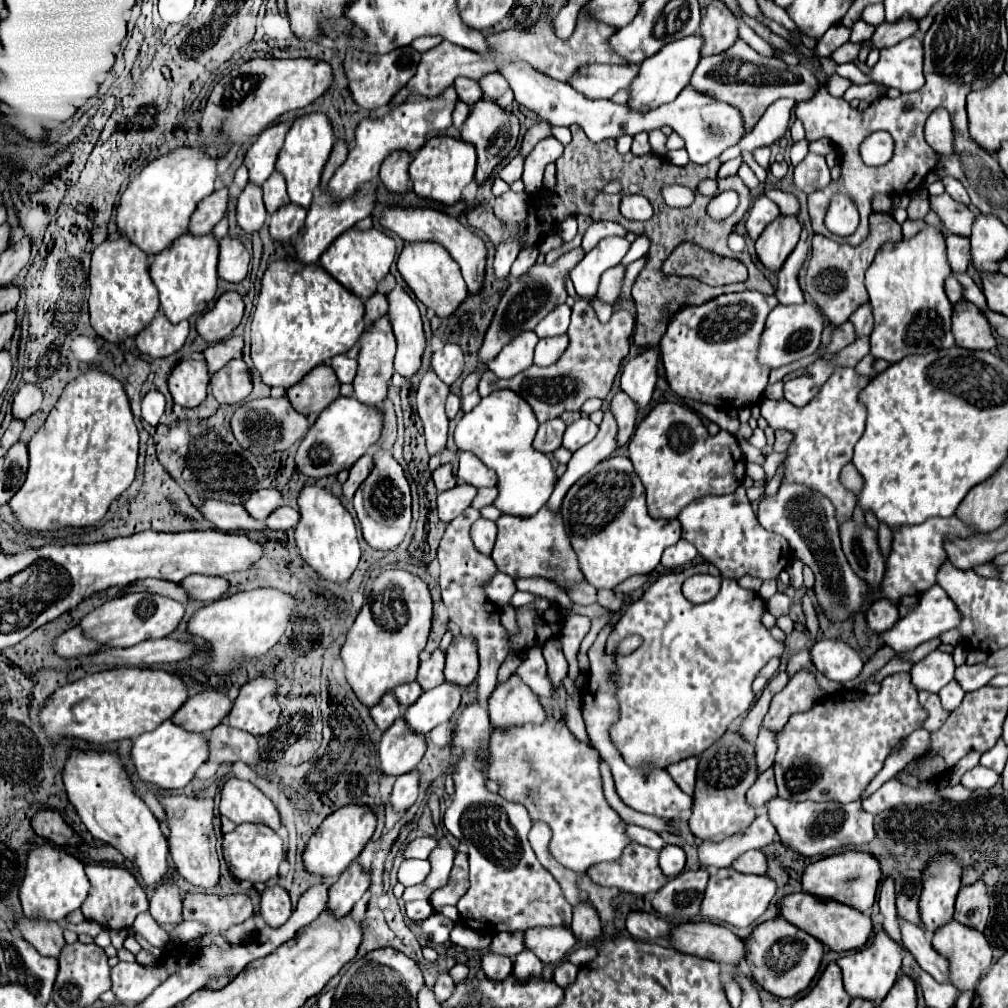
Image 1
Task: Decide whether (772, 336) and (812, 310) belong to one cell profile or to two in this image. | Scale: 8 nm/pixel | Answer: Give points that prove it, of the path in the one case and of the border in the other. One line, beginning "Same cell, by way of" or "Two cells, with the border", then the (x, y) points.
Same cell, by way of (789, 322)

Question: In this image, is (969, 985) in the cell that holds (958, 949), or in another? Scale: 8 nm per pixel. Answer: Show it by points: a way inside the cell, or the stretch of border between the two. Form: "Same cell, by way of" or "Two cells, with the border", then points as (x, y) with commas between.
Same cell, by way of (966, 967)

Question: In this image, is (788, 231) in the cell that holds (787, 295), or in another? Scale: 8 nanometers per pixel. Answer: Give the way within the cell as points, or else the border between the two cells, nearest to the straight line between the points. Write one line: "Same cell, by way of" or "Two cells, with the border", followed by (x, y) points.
Two cells, with the border (777, 273), (781, 270), (783, 263), (785, 263), (787, 257), (791, 255), (791, 253), (795, 250), (797, 243), (800, 241)

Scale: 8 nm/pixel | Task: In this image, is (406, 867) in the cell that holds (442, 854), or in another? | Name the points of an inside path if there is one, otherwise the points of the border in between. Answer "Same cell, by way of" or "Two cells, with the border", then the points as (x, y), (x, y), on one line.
Two cells, with the border (406, 888), (423, 883), (429, 876), (431, 862), (428, 860)

